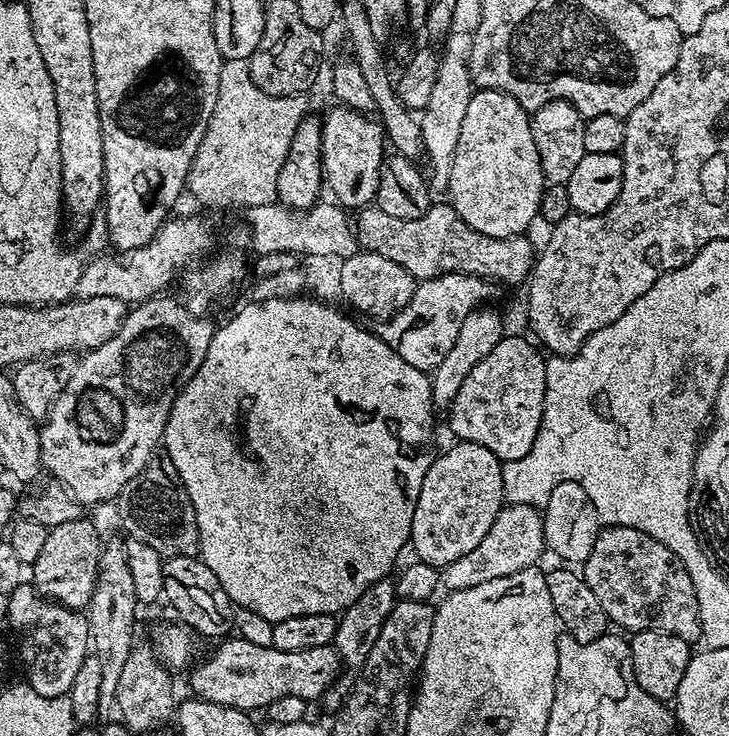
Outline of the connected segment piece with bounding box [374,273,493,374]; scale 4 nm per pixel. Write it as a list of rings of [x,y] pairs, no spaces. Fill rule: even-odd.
[[[448,273],[435,276],[429,280],[419,281],[410,298],[410,302],[402,310],[392,316],[381,319],[375,325],[376,335],[418,370],[429,374],[435,372],[438,362],[450,354],[450,346],[458,339],[458,330],[462,330],[462,322],[477,306],[483,305],[484,300],[492,292],[493,285],[482,277],[474,277],[466,273]]]

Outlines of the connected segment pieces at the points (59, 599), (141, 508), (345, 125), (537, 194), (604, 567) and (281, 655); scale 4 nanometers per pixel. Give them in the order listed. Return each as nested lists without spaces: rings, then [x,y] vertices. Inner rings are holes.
[[[87,518],[62,522],[62,526],[48,529],[44,547],[30,565],[31,583],[41,596],[53,600],[55,604],[77,610],[87,609],[94,594],[101,551],[100,532]]]
[[[154,454],[150,457],[146,466],[126,482],[114,501],[114,507],[120,515],[121,526],[128,531],[127,535],[138,542],[146,542],[146,546],[154,546],[160,556],[199,556],[200,539],[194,506],[168,455]]]
[[[343,106],[335,107],[336,108],[329,110],[328,117],[323,117],[321,125],[321,136],[323,138],[323,144],[322,151],[320,151],[320,157],[324,165],[324,183],[326,185],[327,191],[332,191],[331,199],[335,201],[335,203],[339,204],[341,208],[345,210],[359,210],[361,208],[369,207],[369,205],[375,201],[376,195],[378,194],[380,168],[383,166],[386,159],[386,151],[384,152],[384,148],[386,149],[386,133],[381,125],[381,121],[379,119],[373,118],[371,115],[369,115],[369,113],[359,112],[353,108],[346,108]]]
[[[493,88],[473,91],[470,106],[462,121],[462,131],[458,137],[458,150],[454,150],[454,166],[450,170],[450,182],[446,193],[451,206],[457,211],[465,225],[479,234],[492,238],[523,236],[528,232],[532,219],[540,215],[540,199],[546,181],[538,158],[538,146],[534,146],[534,134],[529,113],[525,112],[513,96]]]
[[[630,526],[601,527],[597,540],[594,542],[590,556],[582,564],[582,575],[584,580],[594,590],[598,602],[602,602],[602,610],[606,610],[609,621],[620,628],[629,628],[629,633],[638,632],[665,632],[680,636],[689,642],[699,641],[700,615],[698,614],[698,598],[694,590],[694,582],[690,582],[688,567],[682,563],[658,538],[650,538],[637,528]]]
[[[224,638],[220,644],[200,665],[197,663],[191,669],[192,688],[197,697],[201,700],[209,700],[218,706],[227,708],[242,708],[253,710],[252,708],[267,709],[268,704],[278,698],[286,698],[293,695],[295,698],[302,698],[307,702],[319,701],[324,693],[337,683],[339,672],[342,672],[340,656],[337,654],[332,644],[326,646],[314,646],[310,650],[294,650],[293,652],[283,652],[277,648],[267,648],[266,646],[254,646],[250,642],[239,638]]]

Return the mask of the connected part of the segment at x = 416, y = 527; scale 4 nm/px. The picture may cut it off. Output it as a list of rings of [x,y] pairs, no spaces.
[[[461,440],[453,443],[453,445],[453,448],[446,449],[441,456],[439,453],[433,459],[430,470],[426,470],[426,478],[422,478],[422,494],[418,494],[418,506],[414,506],[414,522],[412,523],[410,548],[411,551],[416,551],[416,554],[414,554],[415,559],[422,563],[428,563],[439,570],[444,569],[450,562],[458,562],[458,558],[470,554],[470,550],[474,550],[474,546],[478,546],[482,542],[482,538],[486,538],[486,530],[490,530],[490,526],[494,526],[494,518],[498,518],[500,509],[506,503],[504,491],[502,490],[502,470],[504,469],[502,461],[494,454],[490,454],[490,450],[486,450],[486,446],[478,446],[469,440]]]

